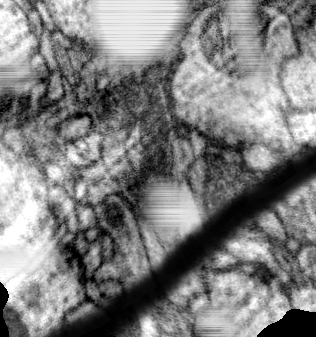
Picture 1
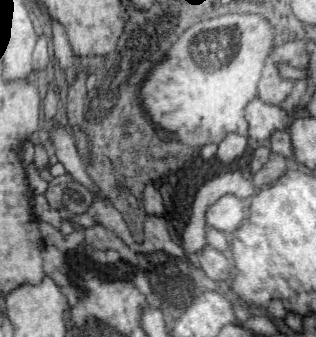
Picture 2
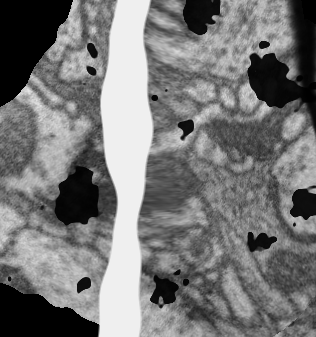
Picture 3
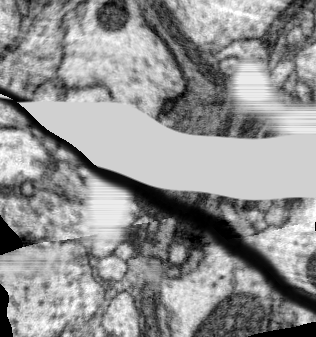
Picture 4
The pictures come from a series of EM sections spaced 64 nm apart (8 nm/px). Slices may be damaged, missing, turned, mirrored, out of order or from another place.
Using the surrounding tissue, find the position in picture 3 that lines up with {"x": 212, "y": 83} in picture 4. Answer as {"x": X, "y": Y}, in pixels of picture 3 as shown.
{"x": 284, "y": 260}

